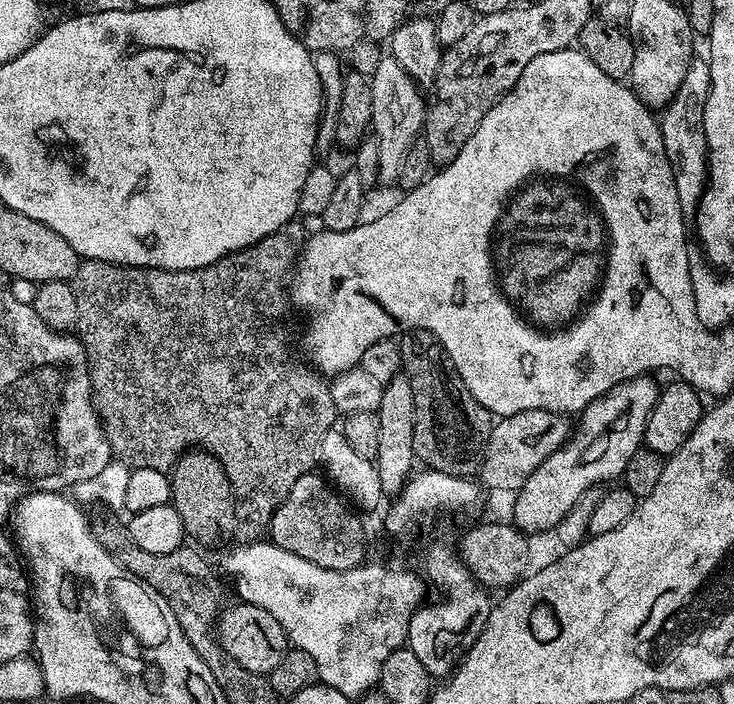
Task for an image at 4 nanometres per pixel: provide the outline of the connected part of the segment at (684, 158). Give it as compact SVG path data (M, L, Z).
M693 59L678 94L662 109L659 117L662 142L666 146L668 161L674 170L674 186L678 190L678 202L686 214L695 213L700 197L708 183L708 143L704 133L704 111L706 98L710 98L710 66L707 59Z

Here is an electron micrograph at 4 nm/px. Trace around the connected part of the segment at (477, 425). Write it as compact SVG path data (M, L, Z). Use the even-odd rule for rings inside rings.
M408 330L399 337L400 341L400 367L402 374L410 382L410 394L414 394L414 450L417 461L425 469L433 472L445 472L451 476L463 476L472 478L479 473L480 463L484 461L484 451L490 442L490 434L494 417L485 410L466 390L466 382L458 374L454 362L446 354L444 347L438 342L438 338L429 332Z

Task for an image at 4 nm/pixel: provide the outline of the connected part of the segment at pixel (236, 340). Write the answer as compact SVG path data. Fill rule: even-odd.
M293 222L286 228L280 228L274 234L266 234L258 242L246 246L237 252L218 258L210 266L202 266L194 270L166 270L165 268L131 268L128 264L111 264L105 260L81 259L80 268L74 277L76 301L78 302L78 318L75 331L78 333L84 348L92 348L92 356L96 356L96 384L112 396L119 405L119 411L136 424L140 420L140 428L144 428L148 438L156 441L156 448L168 448L168 452L181 452L195 446L204 449L220 460L229 479L229 484L236 484L244 496L252 496L252 504L260 508L260 512L268 512L272 504L281 504L290 494L290 486L302 478L302 474L313 471L318 460L320 443L328 432L333 431L338 413L334 406L334 398L330 398L330 383L311 363L292 360L292 352L288 349L288 336L284 333L284 311L290 308L290 296L286 291L286 281L294 268L294 261L304 247L306 232Z

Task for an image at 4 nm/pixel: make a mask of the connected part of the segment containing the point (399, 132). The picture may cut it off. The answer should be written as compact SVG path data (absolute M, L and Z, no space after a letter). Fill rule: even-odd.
M390 54L376 64L376 69L370 72L372 85L372 126L371 131L378 142L378 176L381 185L396 184L398 173L402 170L402 162L406 162L406 154L410 146L423 133L426 100L420 97L421 85L416 84L398 66L398 62Z

